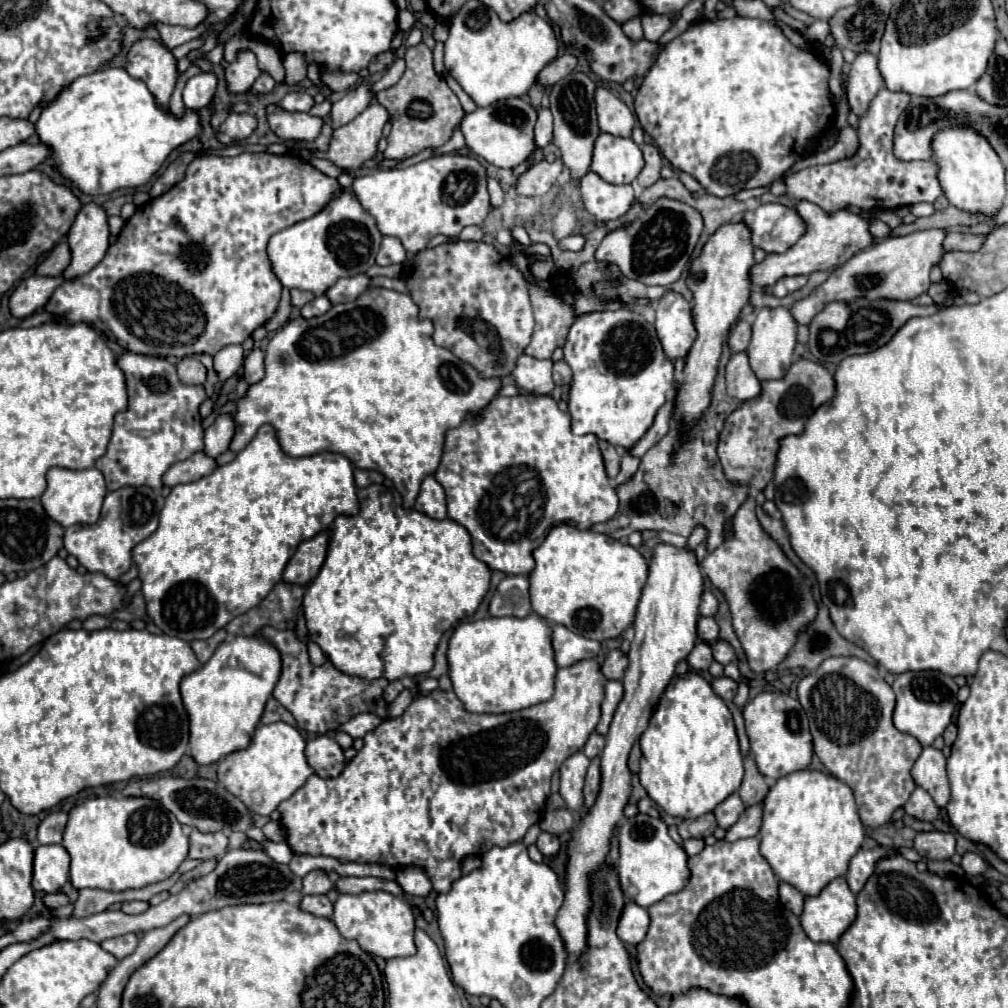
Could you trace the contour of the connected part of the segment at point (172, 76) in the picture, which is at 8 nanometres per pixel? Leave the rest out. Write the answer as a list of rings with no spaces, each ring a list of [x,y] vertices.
[[[139,38],[127,52],[127,72],[147,84],[161,106],[169,104],[169,96],[179,80],[177,58],[155,38]]]

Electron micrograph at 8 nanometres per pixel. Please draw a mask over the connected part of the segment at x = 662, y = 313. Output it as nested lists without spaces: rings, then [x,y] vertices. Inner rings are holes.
[[[667,292],[657,304],[655,304],[657,320],[657,336],[663,344],[663,350],[667,358],[685,358],[691,350],[697,334],[695,334],[695,322],[691,314],[691,302],[687,302],[677,292]]]

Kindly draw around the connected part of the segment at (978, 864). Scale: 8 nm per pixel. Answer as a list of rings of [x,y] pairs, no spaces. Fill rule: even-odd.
[[[967,852],[961,860],[961,868],[965,870],[967,876],[977,876],[977,874],[983,874],[987,870],[987,864],[983,860],[981,854],[977,852]]]

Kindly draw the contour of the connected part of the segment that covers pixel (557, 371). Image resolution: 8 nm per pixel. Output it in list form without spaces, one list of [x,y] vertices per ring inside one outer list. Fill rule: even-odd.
[[[555,362],[553,380],[557,386],[569,386],[571,384],[571,368],[565,362]]]

